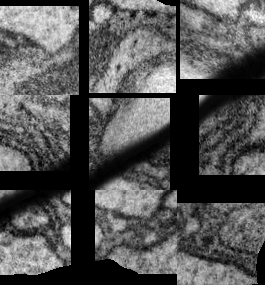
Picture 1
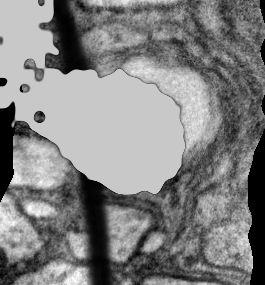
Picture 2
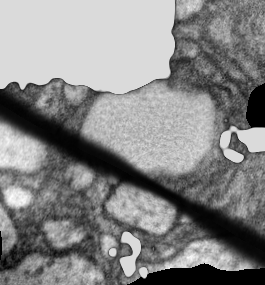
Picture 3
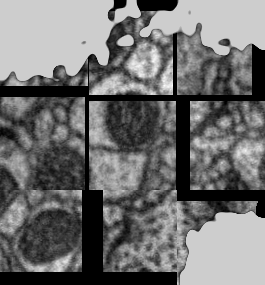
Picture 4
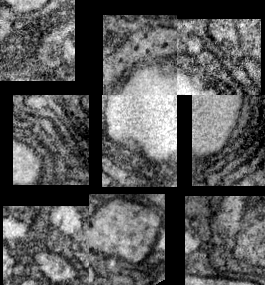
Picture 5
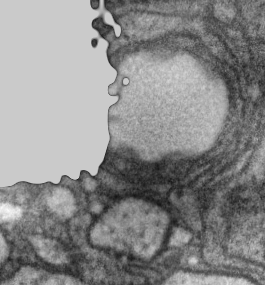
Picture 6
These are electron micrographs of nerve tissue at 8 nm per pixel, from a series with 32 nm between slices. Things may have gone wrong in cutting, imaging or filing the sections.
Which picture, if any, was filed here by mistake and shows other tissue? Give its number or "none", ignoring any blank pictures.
4

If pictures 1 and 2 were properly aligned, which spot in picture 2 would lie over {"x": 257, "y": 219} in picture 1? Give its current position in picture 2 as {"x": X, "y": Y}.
{"x": 241, "y": 233}

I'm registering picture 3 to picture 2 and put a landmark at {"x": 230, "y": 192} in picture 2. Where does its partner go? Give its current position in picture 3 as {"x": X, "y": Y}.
{"x": 247, "y": 218}

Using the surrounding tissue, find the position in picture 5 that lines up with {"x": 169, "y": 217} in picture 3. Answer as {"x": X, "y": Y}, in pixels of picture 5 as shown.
{"x": 148, "y": 239}

